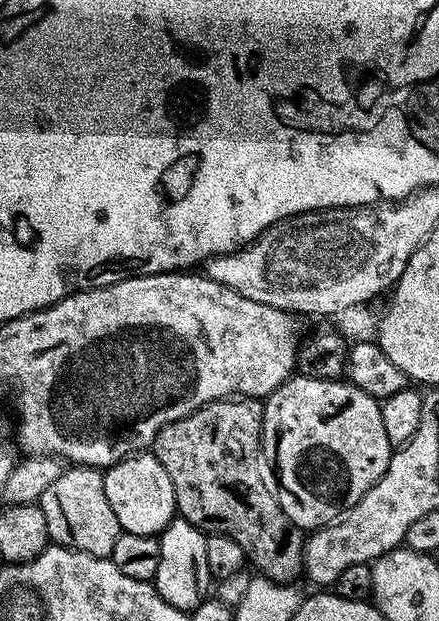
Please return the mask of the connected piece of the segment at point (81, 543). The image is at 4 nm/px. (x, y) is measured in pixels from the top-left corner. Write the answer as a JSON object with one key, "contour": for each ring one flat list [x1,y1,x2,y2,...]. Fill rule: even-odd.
{"contour":[[67,467,60,478,44,490,40,503,44,518,48,521,48,534,55,545,93,556,110,557,122,527,120,522,116,522,112,506,108,506,108,494,104,494,104,475,99,469]]}

